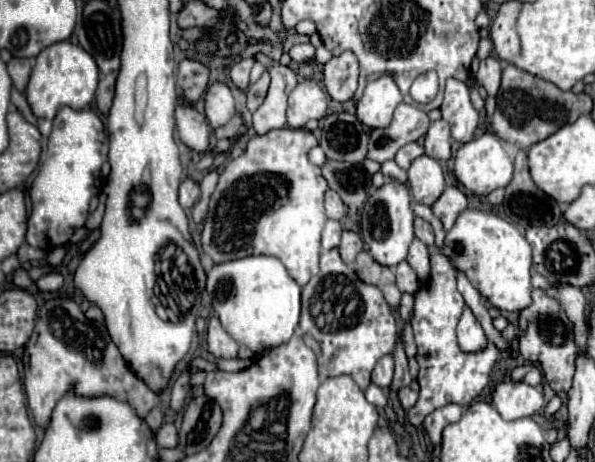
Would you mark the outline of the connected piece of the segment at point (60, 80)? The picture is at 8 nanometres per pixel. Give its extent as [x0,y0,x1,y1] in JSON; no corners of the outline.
[25,41,99,119]

